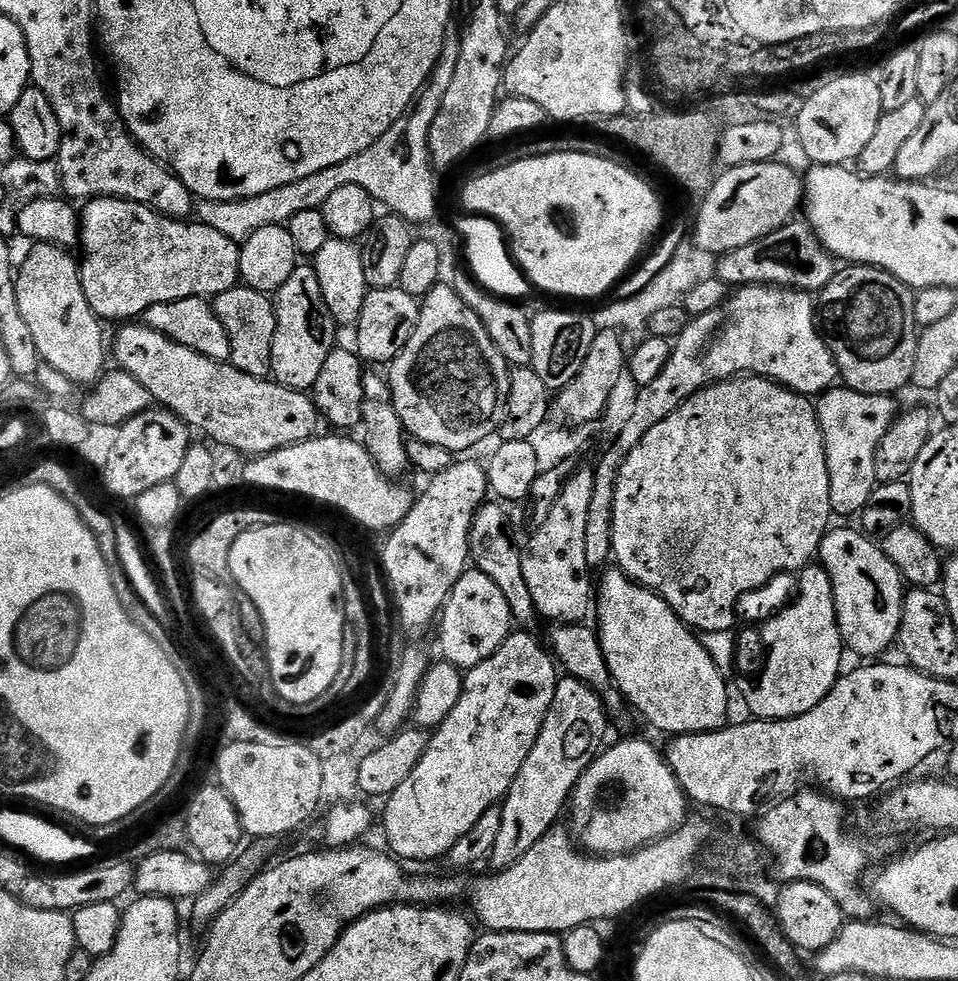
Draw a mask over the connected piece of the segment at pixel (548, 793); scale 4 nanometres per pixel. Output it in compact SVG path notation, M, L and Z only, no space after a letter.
M569 675L557 679L554 702L550 702L538 742L534 742L534 750L530 750L526 762L522 762L518 778L514 778L499 805L502 810L502 830L498 834L498 842L494 842L490 857L492 872L501 872L514 866L514 862L518 862L518 858L522 858L530 846L537 844L549 830L557 827L559 820L556 819L563 812L565 815L577 782L605 743L603 740L608 732L608 719L608 709L589 684Z

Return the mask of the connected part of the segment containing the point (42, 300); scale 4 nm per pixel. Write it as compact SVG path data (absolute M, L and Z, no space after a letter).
M37 243L16 272L16 301L26 326L30 326L41 361L60 370L73 385L91 386L105 369L104 328L99 316L90 310L80 281L80 265L71 251L56 244Z

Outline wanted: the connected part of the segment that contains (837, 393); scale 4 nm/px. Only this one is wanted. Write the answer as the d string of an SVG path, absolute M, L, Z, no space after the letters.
M833 386L815 401L816 417L822 430L830 474L830 502L833 513L837 517L852 516L855 512L860 512L863 508L865 511L869 507L872 490L877 485L874 474L874 454L878 454L878 442L886 438L886 430L890 430L893 420L898 415L898 407L896 408L894 401L892 396L867 396L847 386Z

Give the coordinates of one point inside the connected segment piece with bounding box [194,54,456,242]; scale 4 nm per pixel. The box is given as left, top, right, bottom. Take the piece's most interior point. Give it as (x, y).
(397, 171)

